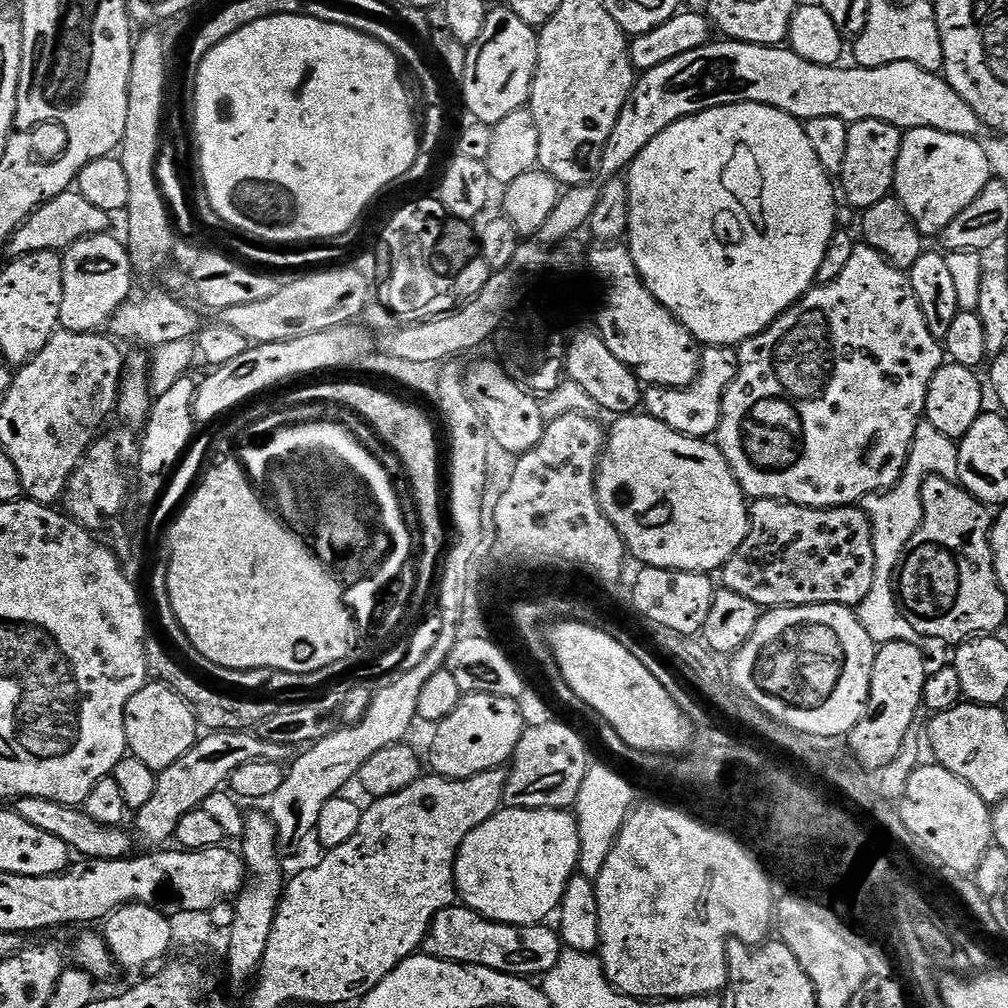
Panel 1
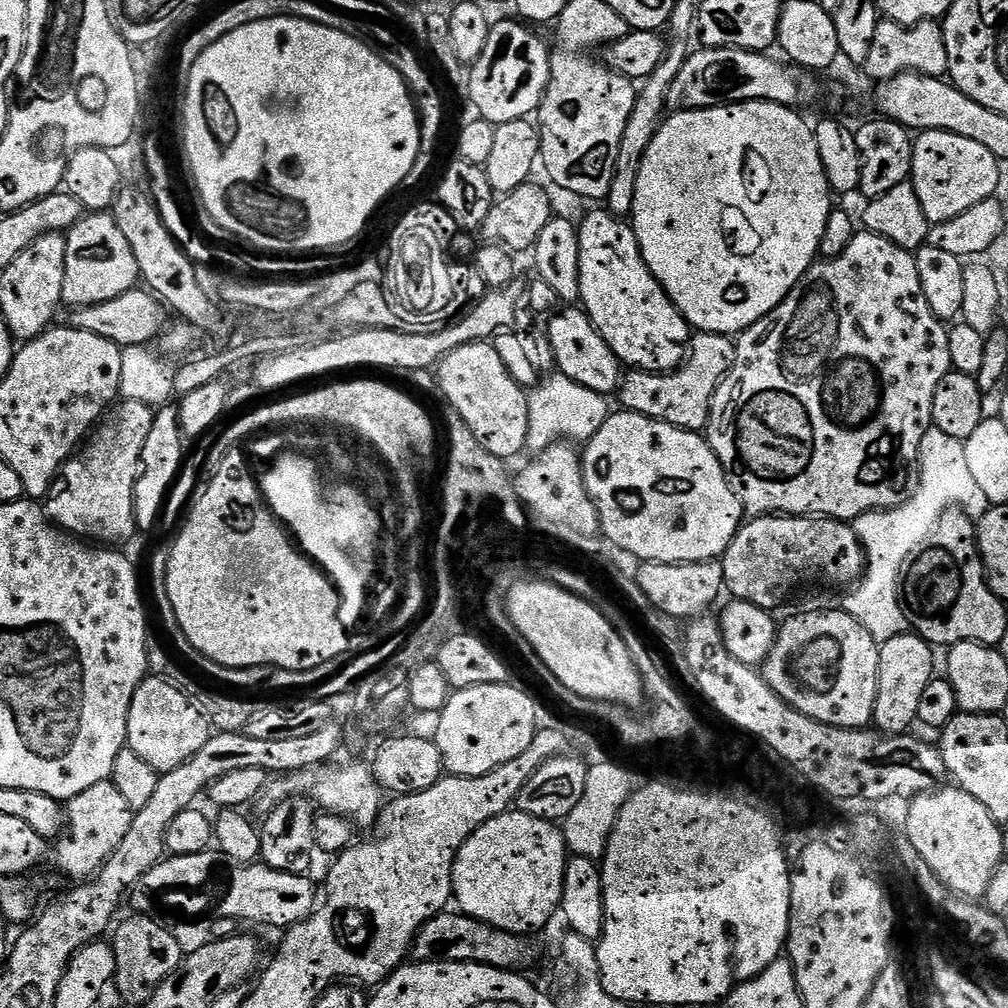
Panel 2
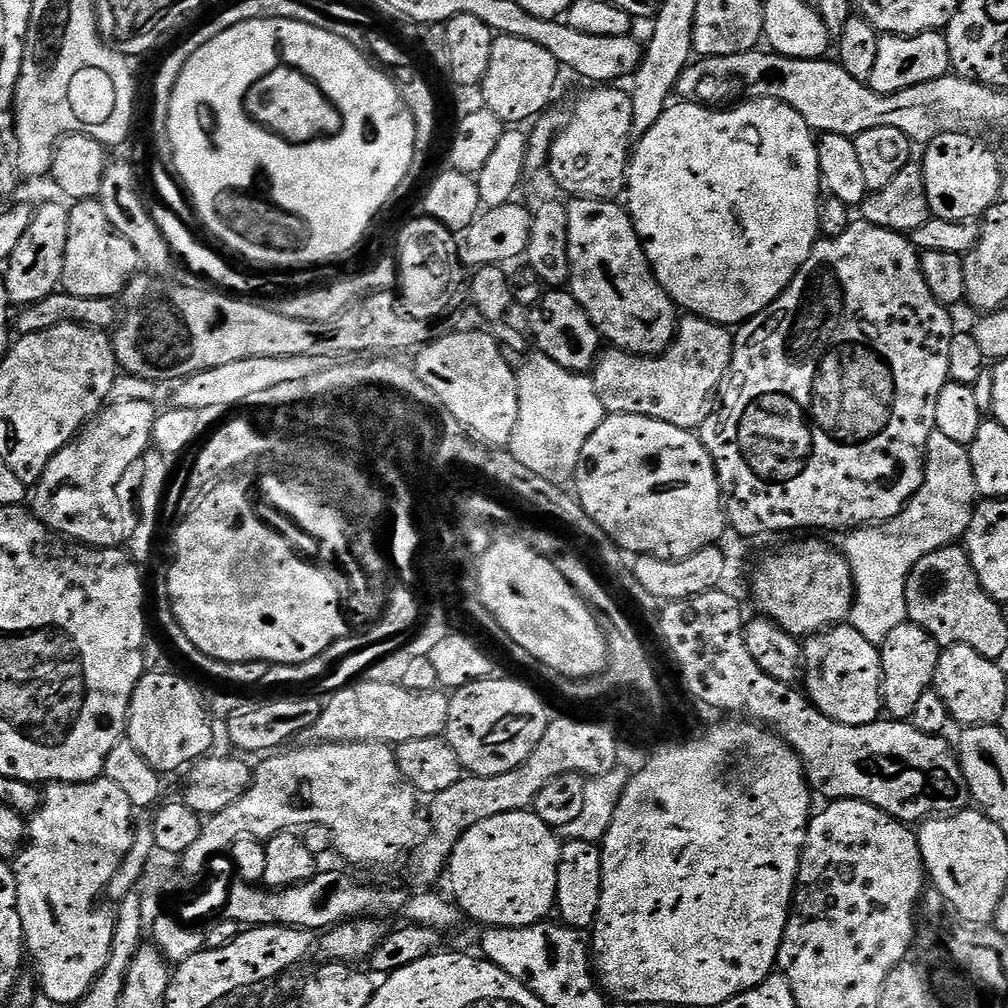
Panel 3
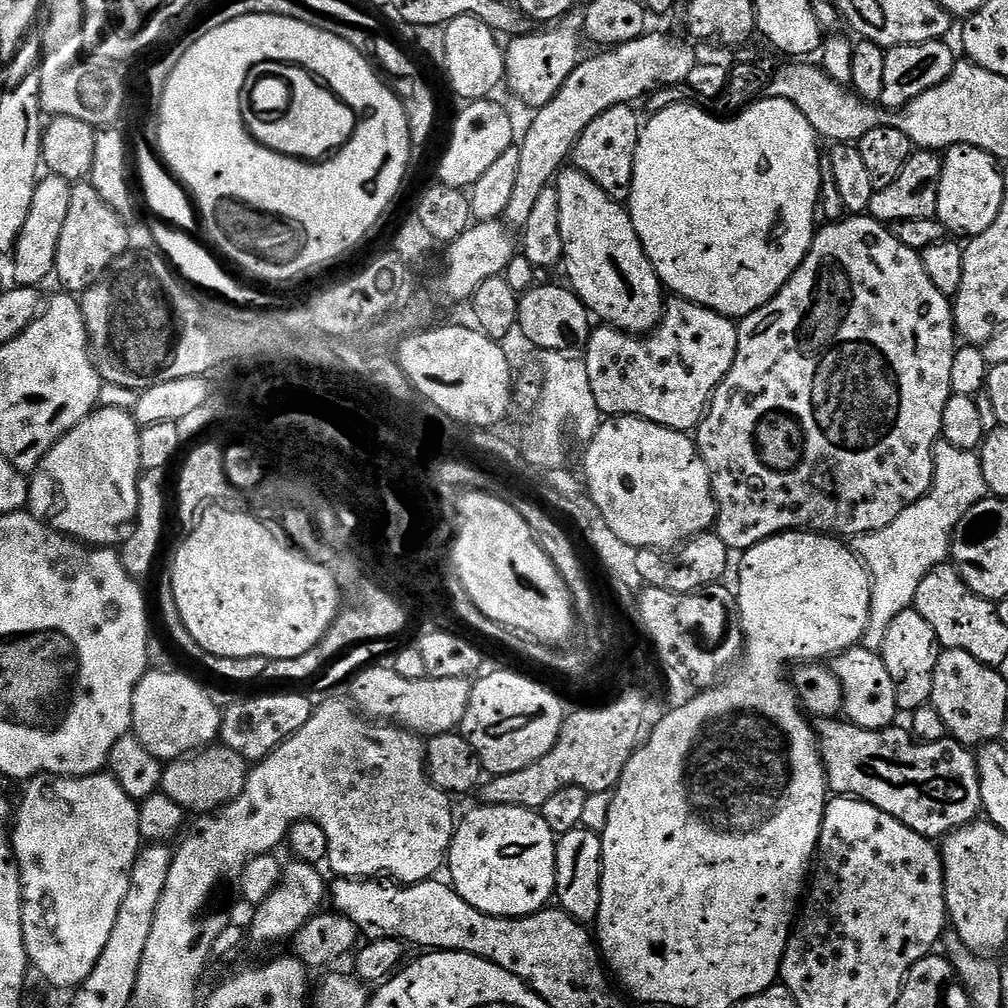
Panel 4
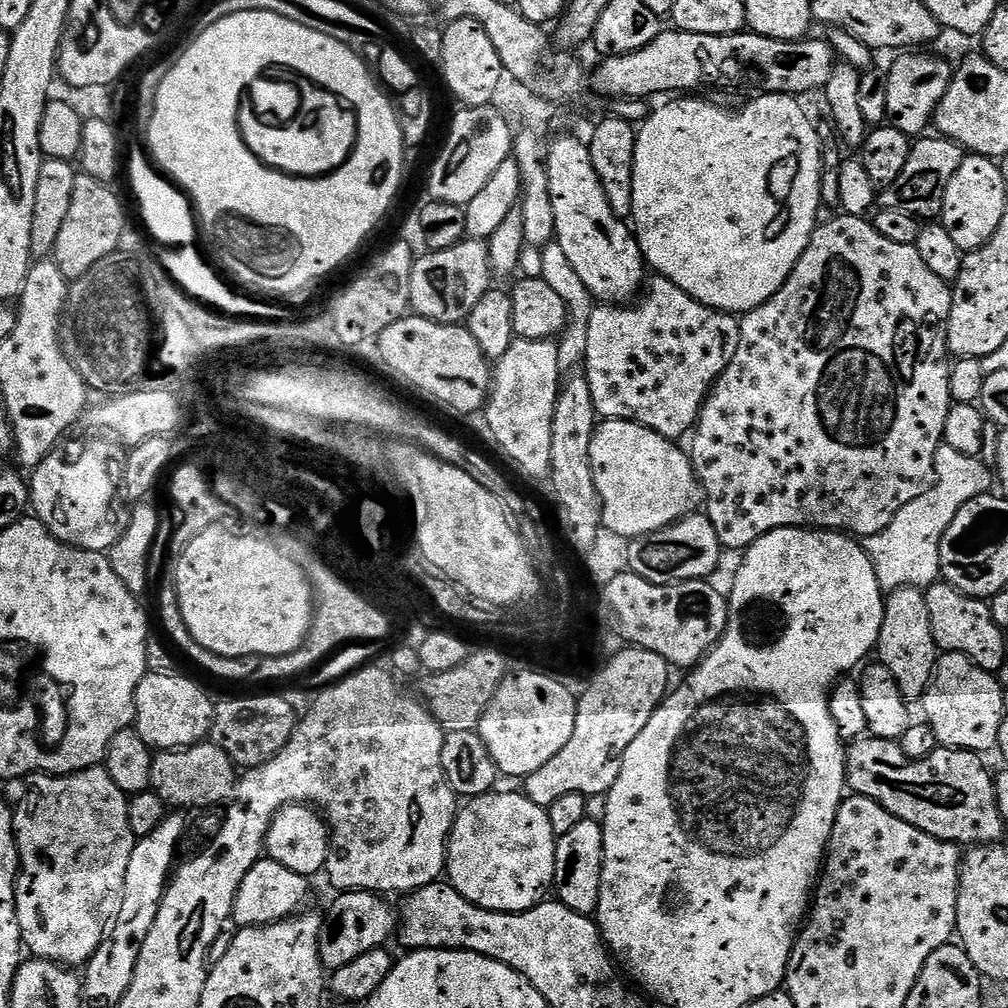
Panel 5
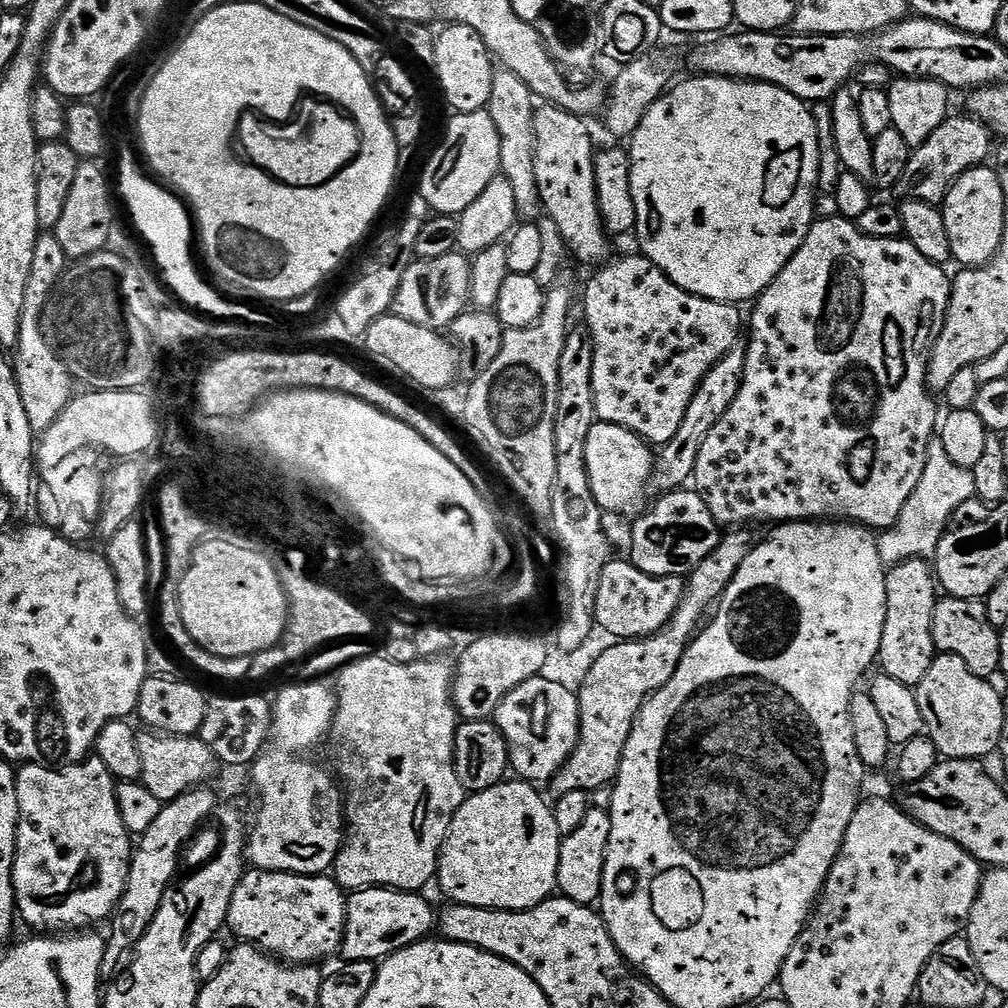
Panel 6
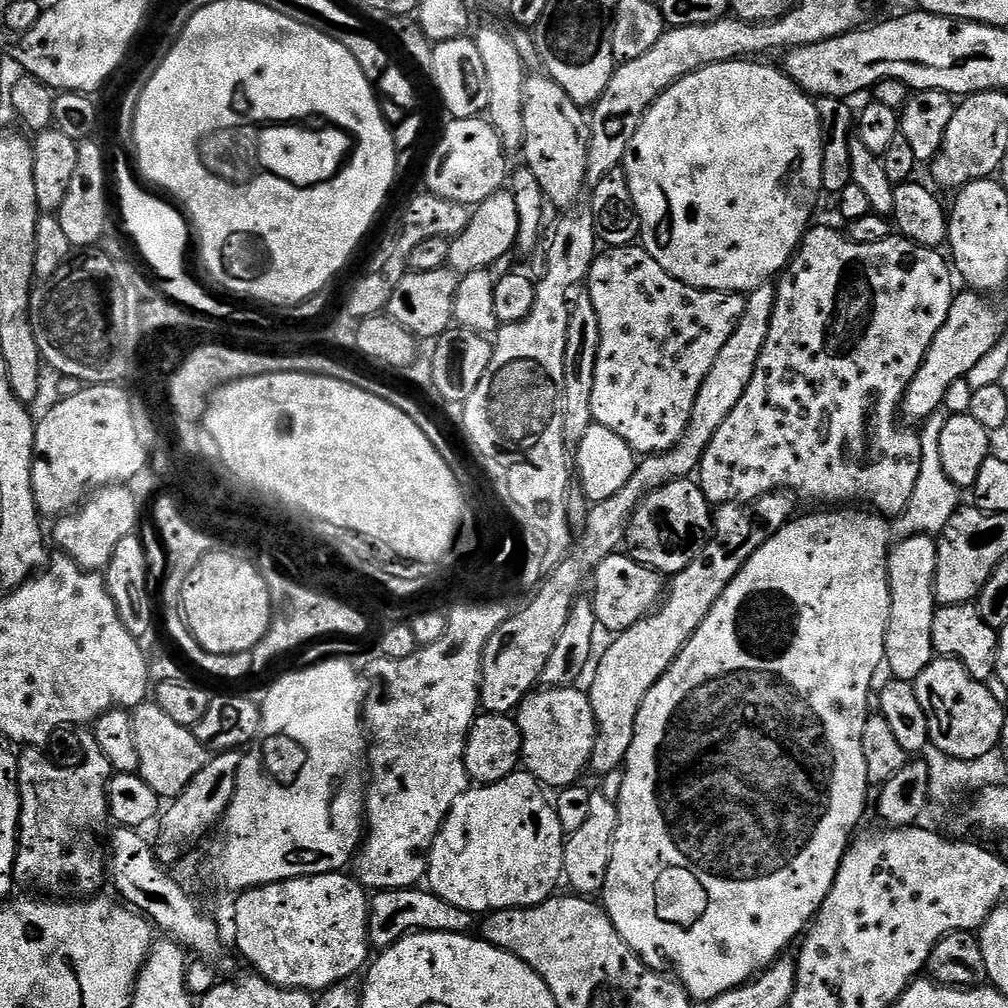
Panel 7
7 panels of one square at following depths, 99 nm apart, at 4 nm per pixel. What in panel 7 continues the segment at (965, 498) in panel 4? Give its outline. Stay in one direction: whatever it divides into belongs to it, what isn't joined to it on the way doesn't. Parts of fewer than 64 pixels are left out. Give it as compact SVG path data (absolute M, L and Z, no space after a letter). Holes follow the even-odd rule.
M943 411L932 413L919 429L918 435L922 442L922 470L918 470L918 483L914 486L914 494L910 494L908 508L902 515L895 517L890 532L897 541L911 536L939 537L944 527L954 518L954 514L962 507L961 489L956 487L950 478L946 478L946 470L942 470L942 426L946 416Z

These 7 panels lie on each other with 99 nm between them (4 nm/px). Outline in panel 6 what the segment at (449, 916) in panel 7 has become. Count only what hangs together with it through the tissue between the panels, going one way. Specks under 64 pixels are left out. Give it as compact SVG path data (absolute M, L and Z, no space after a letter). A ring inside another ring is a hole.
M361 888L348 896L346 922L344 923L344 943L342 956L344 960L371 960L382 962L387 956L393 956L398 950L427 940L437 931L438 912L430 901L420 892L400 892L396 888Z

